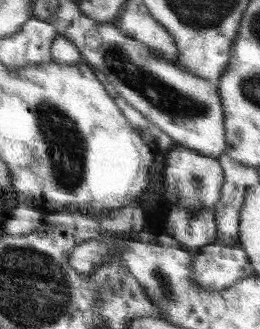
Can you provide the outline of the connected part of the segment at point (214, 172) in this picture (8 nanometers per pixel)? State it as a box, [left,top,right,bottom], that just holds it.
[163,146,224,211]

